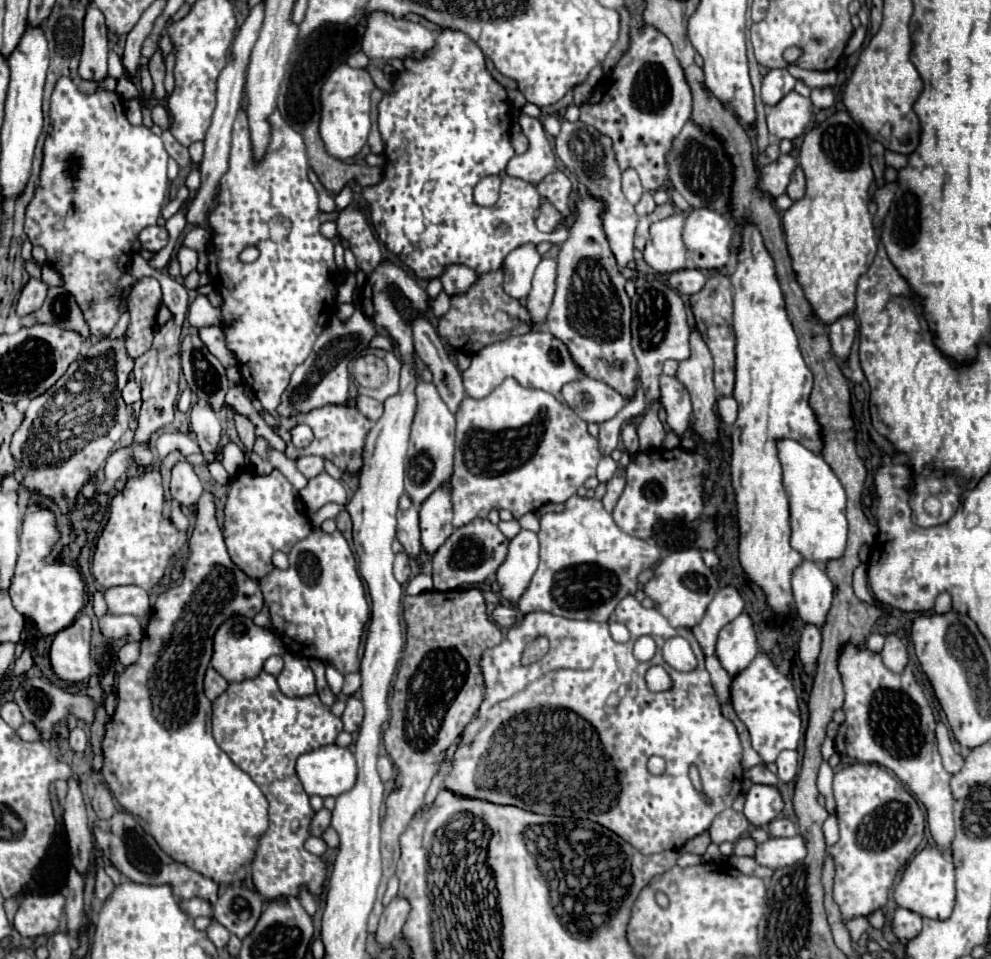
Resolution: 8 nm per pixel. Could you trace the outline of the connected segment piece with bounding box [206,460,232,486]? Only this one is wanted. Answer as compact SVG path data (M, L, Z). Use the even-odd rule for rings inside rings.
M216 460L216 462L212 462L212 464L206 464L208 466L208 470L210 470L210 474L212 474L212 478L218 482L218 484L224 484L224 486L228 486L230 482L232 482L232 476L224 470L224 466Z

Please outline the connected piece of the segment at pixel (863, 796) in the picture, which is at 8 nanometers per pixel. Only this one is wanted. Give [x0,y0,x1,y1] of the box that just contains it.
[826,764,924,924]

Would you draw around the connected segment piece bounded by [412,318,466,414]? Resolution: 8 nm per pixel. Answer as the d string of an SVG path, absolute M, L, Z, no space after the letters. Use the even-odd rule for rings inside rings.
M422 318L422 320L412 322L412 330L414 330L416 354L430 368L432 382L434 382L440 398L444 400L444 404L448 406L450 412L456 414L466 392L462 386L462 376L460 376L454 360L450 360L444 344L442 344L442 338L438 336L436 328L428 320Z

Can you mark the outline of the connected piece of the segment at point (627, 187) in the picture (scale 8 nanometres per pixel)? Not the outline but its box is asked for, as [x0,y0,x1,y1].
[622,168,644,204]

